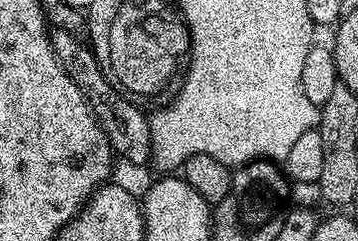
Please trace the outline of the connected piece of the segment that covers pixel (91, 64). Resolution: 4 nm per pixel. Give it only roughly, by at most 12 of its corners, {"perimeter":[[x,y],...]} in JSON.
{"perimeter":[[55,29],[54,51],[115,155],[149,163],[150,119],[104,76],[89,41]]}

